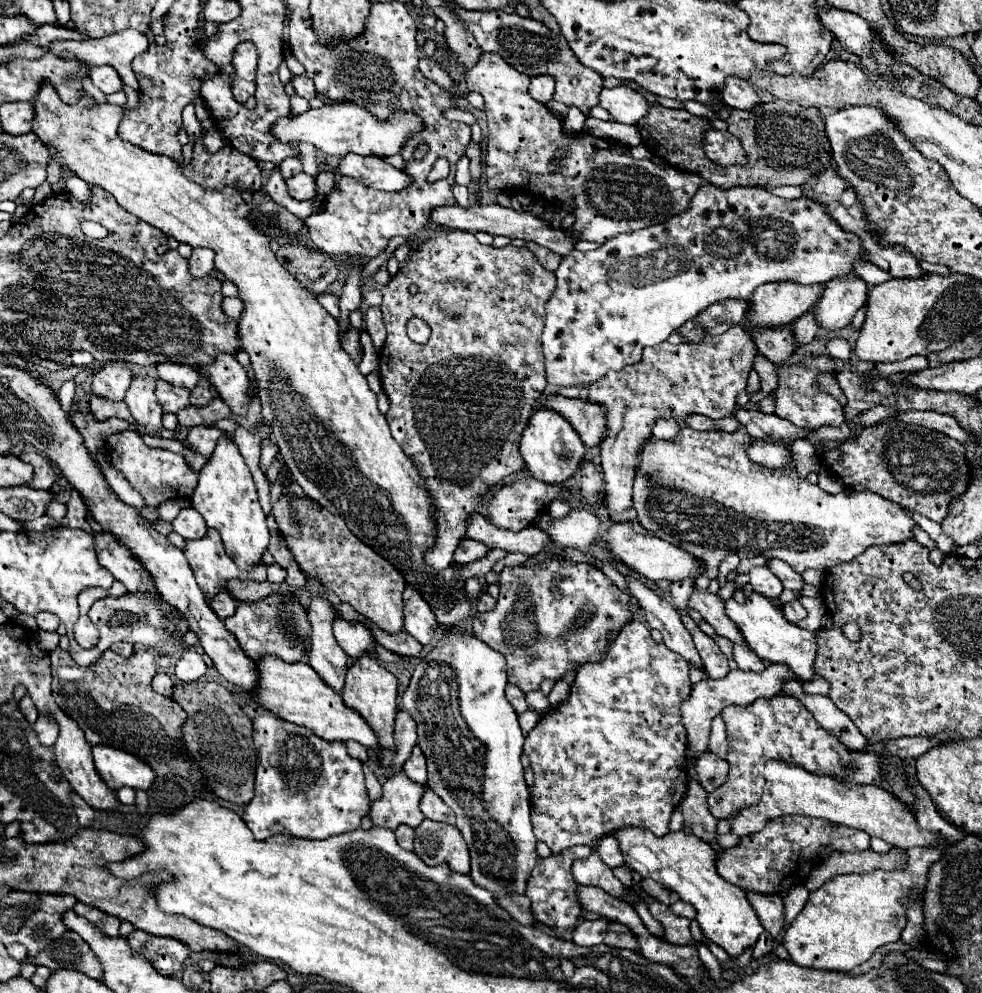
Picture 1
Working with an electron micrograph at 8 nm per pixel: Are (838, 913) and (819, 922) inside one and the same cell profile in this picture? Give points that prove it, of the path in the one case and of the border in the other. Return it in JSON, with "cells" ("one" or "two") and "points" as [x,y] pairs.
{"cells":"one","points":[[830,924]]}

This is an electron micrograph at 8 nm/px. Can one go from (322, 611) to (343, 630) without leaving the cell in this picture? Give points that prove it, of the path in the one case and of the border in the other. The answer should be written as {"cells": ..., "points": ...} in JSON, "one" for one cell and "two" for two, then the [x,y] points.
{"cells":"two","points":[[338,616],[333,623],[333,635],[336,637],[337,643],[340,645],[340,648],[344,650],[344,652],[349,656],[349,659],[351,661]]}

